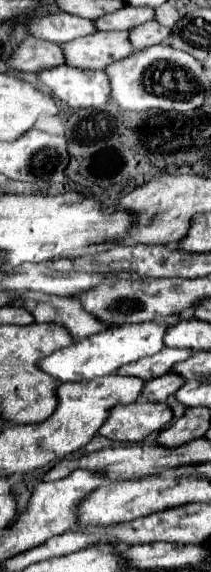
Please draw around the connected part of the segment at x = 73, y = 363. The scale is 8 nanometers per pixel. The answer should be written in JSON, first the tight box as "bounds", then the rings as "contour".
{"bounds":[38,321,166,391],"contour":[[[152,321],[148,323],[140,323],[140,325],[124,325],[124,327],[112,327],[108,329],[106,333],[98,333],[94,337],[88,337],[88,339],[82,339],[82,341],[76,341],[64,349],[58,349],[46,357],[42,357],[38,361],[38,367],[52,375],[56,379],[58,391],[58,385],[82,385],[82,381],[98,381],[98,377],[102,375],[110,375],[110,373],[116,373],[122,365],[126,363],[132,363],[132,361],[138,361],[142,357],[150,357],[154,353],[158,353],[164,345],[162,345],[162,337],[166,333],[166,327],[164,325],[154,325]]]}

